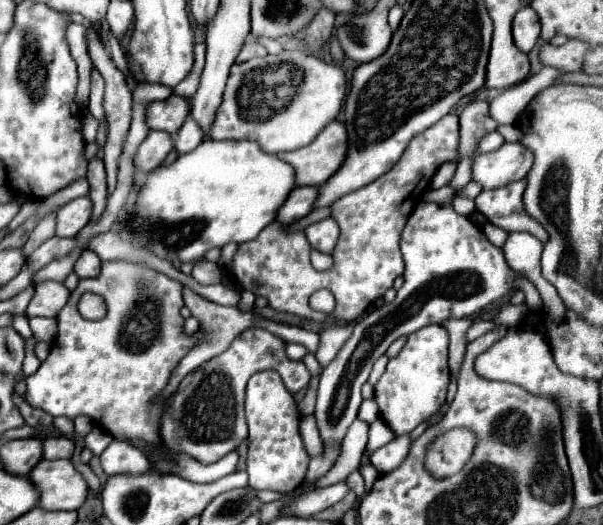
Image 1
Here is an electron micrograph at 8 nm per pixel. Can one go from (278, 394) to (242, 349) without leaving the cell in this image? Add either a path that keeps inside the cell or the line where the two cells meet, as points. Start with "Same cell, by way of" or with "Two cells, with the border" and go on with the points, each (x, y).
Two cells, with the border (248, 438), (244, 403), (246, 400), (246, 387), (253, 374), (263, 370), (278, 372), (287, 390), (294, 395)

